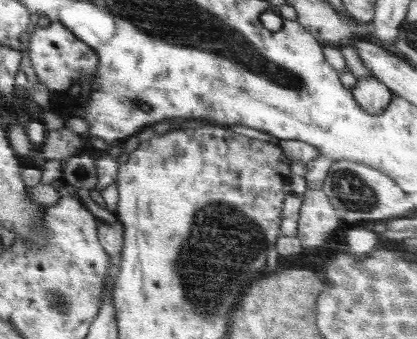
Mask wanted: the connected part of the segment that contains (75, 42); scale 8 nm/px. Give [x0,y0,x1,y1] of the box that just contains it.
[29,24,98,94]

